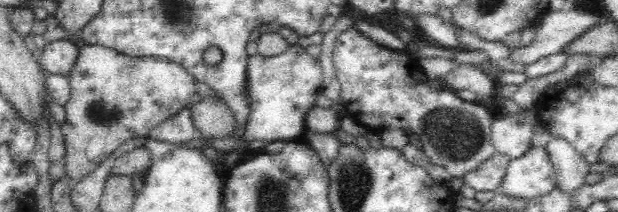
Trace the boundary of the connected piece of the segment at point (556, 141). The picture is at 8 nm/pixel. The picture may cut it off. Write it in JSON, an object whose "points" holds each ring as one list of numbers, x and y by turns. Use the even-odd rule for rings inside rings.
{"points":[[550,135,545,147,555,167,556,186,559,189,570,193,586,183,585,176,590,172,590,165,573,145,559,135]]}

